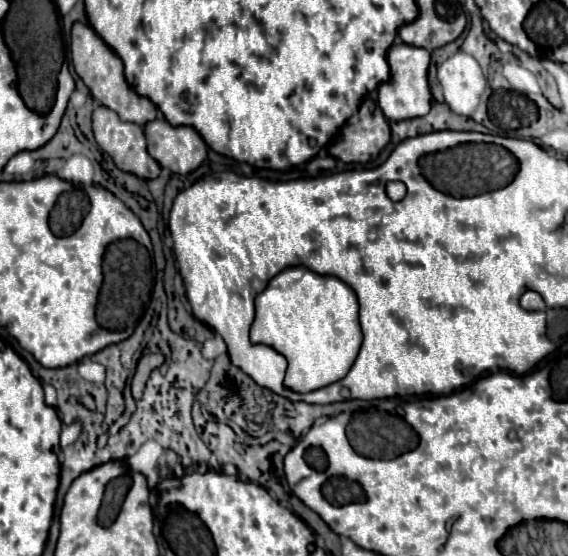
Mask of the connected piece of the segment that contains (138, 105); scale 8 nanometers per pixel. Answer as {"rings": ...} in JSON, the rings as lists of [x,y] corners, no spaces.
{"rings":[[[76,21],[74,27],[72,27],[72,63],[74,63],[74,71],[86,83],[86,87],[92,91],[92,97],[100,105],[106,105],[112,111],[116,111],[122,121],[132,121],[132,123],[138,123],[138,125],[146,125],[148,121],[158,117],[156,105],[150,99],[138,95],[126,83],[122,59],[98,37],[98,33],[90,25],[80,23],[80,21]]]}

